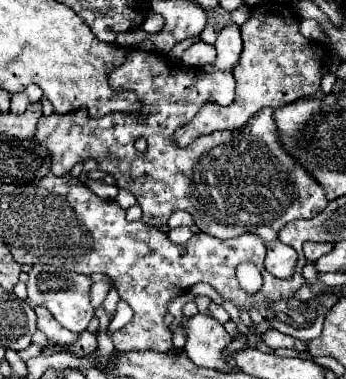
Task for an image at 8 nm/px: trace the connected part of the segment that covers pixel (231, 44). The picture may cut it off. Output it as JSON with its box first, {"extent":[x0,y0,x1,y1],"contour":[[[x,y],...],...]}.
{"extent":[203,25,243,71],"contour":[[[229,25],[219,31],[217,35],[217,59],[209,65],[203,65],[203,71],[231,71],[237,65],[237,59],[241,57],[243,43],[241,43],[241,33],[237,25]]]}

